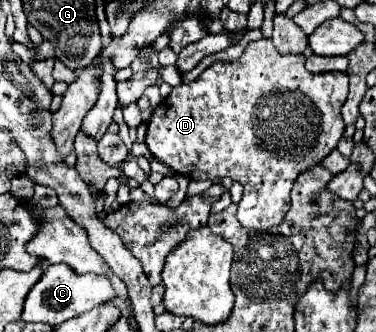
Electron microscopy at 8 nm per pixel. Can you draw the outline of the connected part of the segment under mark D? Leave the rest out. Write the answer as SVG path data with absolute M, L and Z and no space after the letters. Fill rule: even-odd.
M264 38L264 40L258 40L258 42L250 42L250 44L248 44L248 46L246 46L246 50L244 50L244 54L242 54L242 56L240 56L240 58L238 58L238 60L232 60L232 62L214 62L214 64L212 64L212 66L208 66L208 68L206 68L206 70L204 70L204 72L202 72L202 74L200 74L200 78L196 78L196 80L194 80L194 82L190 82L190 84L180 84L180 86L176 86L176 88L174 88L174 90L172 90L172 94L170 94L170 96L168 96L168 98L166 98L166 100L164 100L164 114L162 114L162 102L160 102L160 104L158 104L158 106L156 106L156 110L154 110L154 114L152 114L152 118L150 118L150 122L148 122L148 132L146 132L146 144L148 144L148 148L150 148L150 152L152 152L152 156L154 156L154 158L158 158L158 160L160 160L160 162L164 162L164 164L166 164L166 166L170 166L170 168L172 168L172 170L174 170L174 172L176 172L176 174L182 174L182 176L188 176L188 178L190 178L190 180L216 180L216 178L222 178L222 176L228 176L228 178L232 178L232 180L234 180L234 182L240 182L240 184L242 184L242 186L244 186L244 196L242 196L242 200L240 200L240 204L238 204L238 214L236 214L236 218L238 218L238 222L240 222L240 224L242 224L242 226L244 226L244 228L252 228L252 230L268 230L268 228L274 228L274 226L278 226L278 224L280 224L280 222L282 222L282 220L284 220L284 218L286 218L286 212L288 212L288 210L290 210L290 188L292 188L292 184L294 184L294 180L296 180L296 178L298 178L298 174L300 174L300 172L304 172L304 170L308 170L308 168L312 168L312 166L316 166L316 164L320 164L320 162L322 162L322 160L324 160L324 158L326 158L326 156L328 156L328 154L330 154L330 152L332 152L332 150L334 150L334 148L336 148L336 144L338 144L338 140L340 140L340 138L342 138L342 134L344 134L344 126L346 126L346 124L344 124L344 120L342 120L342 112L340 112L340 108L342 108L342 104L344 104L344 100L346 100L346 94L348 94L348 76L346 76L346 74L344 74L344 72L324 72L324 74L314 74L314 72L308 72L308 70L306 70L306 68L304 68L304 62L306 62L306 58L304 58L304 56L302 56L302 54L296 54L296 56L294 56L294 54L280 54L280 52L278 52L278 50L276 50L276 48L274 48L274 44L272 44L272 40L268 40L268 38ZM282 94L292 94L292 106L290 106L290 110L284 110L284 114L282 114L282 106L280 106L280 104L278 104L278 100L280 100L280 98L282 98ZM268 114L270 114L270 116L280 116L280 114L282 114L282 116L286 116L286 122L280 122L280 124L284 124L284 128L280 128L280 130L278 130L278 132L276 132L276 128L272 128L272 126L270 126L270 124L272 124L272 122L270 122L270 118L268 118Z

